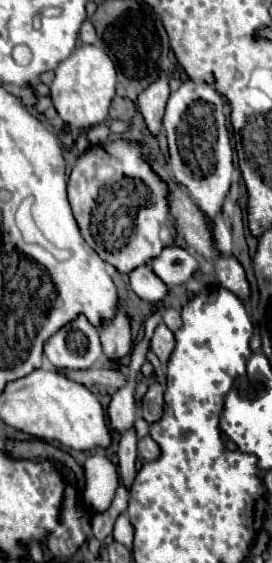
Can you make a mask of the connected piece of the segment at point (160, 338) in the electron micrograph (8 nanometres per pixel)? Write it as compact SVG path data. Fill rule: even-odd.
M160 323L160 325L156 327L156 331L154 331L154 335L152 335L150 347L152 347L152 351L158 355L162 367L166 367L166 363L168 363L172 351L174 351L174 345L176 345L174 333L172 333L164 323Z

